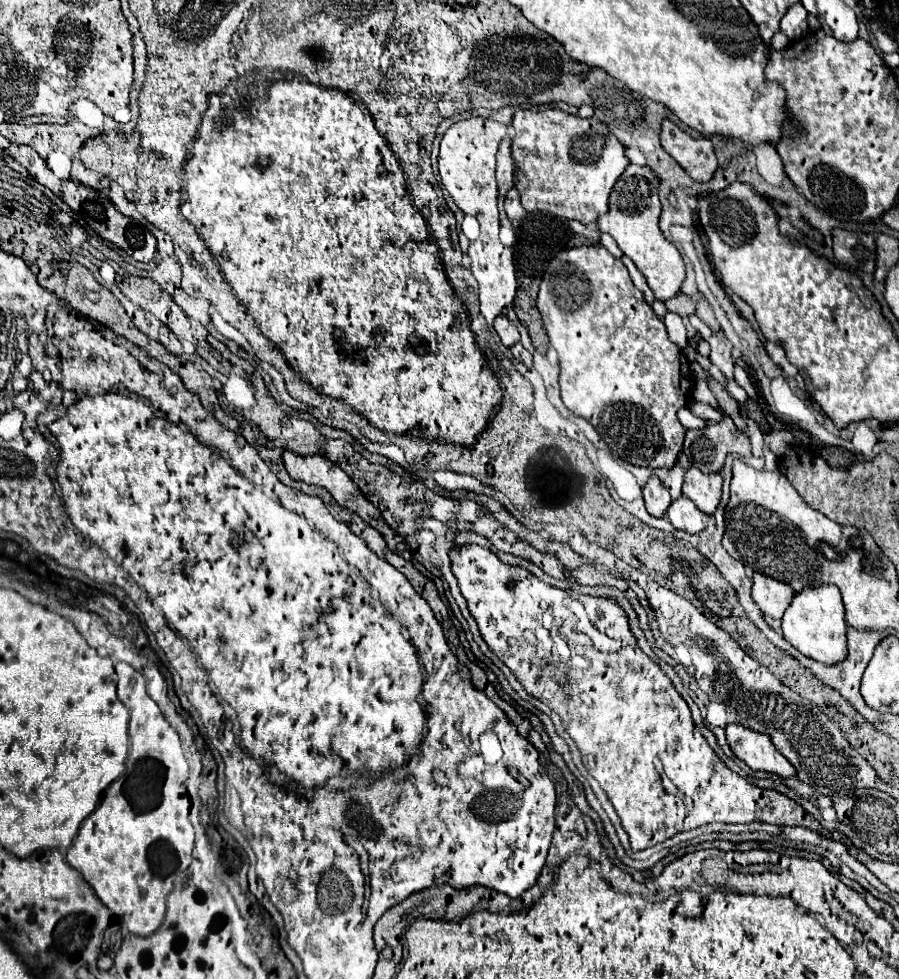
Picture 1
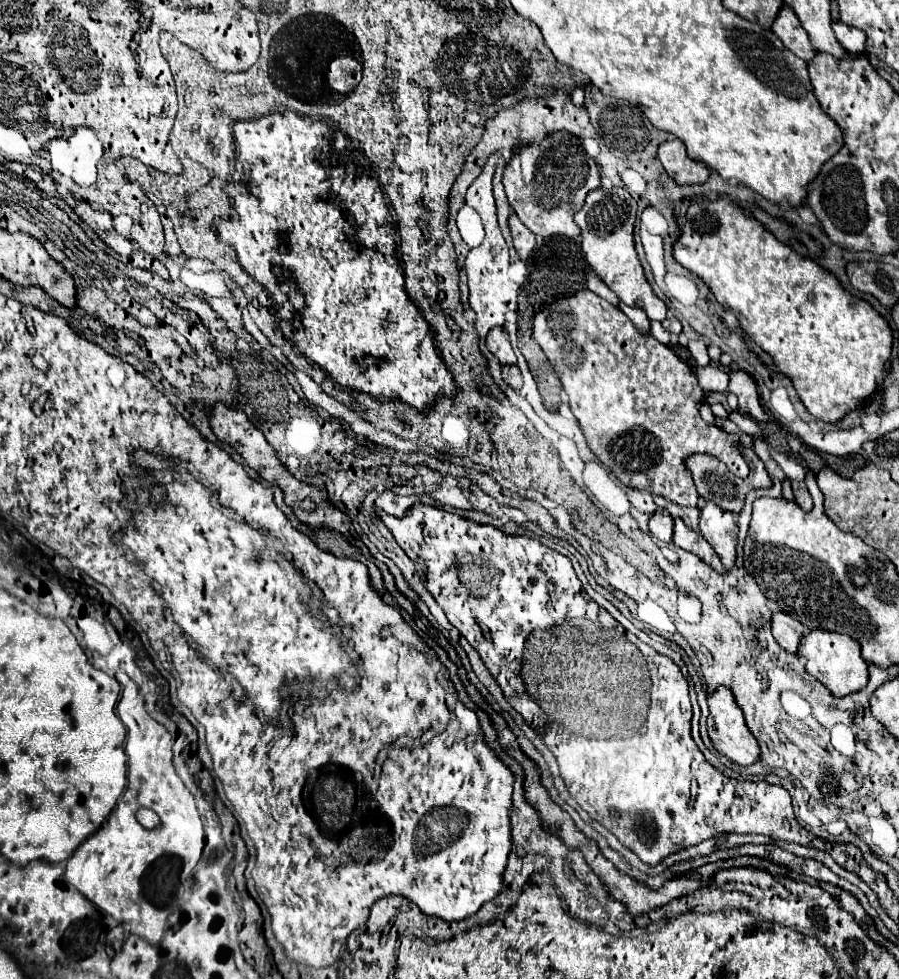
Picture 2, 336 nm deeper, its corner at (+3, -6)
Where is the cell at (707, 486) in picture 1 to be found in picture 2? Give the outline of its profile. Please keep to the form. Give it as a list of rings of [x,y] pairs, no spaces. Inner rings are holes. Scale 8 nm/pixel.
[[[707,501],[701,507],[701,535],[717,551],[723,565],[733,569],[737,545],[737,515]]]

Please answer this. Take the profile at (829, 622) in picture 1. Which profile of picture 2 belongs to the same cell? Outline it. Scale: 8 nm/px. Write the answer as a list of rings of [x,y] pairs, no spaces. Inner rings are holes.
[[[815,629],[801,639],[799,655],[803,655],[807,659],[807,663],[805,663],[807,673],[811,673],[815,679],[819,679],[835,697],[845,697],[849,693],[855,693],[869,683],[867,663],[861,657],[861,649],[857,645],[857,641],[851,639],[849,635]]]

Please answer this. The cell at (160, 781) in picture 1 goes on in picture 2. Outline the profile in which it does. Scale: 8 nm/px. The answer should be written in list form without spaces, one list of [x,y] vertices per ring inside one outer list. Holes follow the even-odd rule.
[[[117,673],[117,681],[121,683],[121,699],[117,703],[117,715],[127,729],[127,741],[125,741],[127,787],[121,793],[109,819],[101,825],[101,829],[97,833],[93,833],[89,839],[85,839],[77,847],[73,857],[67,861],[65,879],[81,895],[85,895],[93,905],[97,905],[99,909],[109,913],[119,925],[123,925],[125,931],[139,935],[139,937],[147,939],[149,943],[157,945],[165,933],[167,917],[175,907],[179,887],[185,881],[189,881],[195,865],[201,859],[205,835],[203,835],[201,817],[195,807],[195,799],[189,793],[189,789],[183,785],[183,781],[179,779],[179,775],[175,773],[173,763],[171,763],[173,737],[161,723],[157,723],[155,719],[149,717],[149,713],[145,711],[143,699],[139,695],[139,687],[125,673]],[[139,807],[153,809],[161,817],[161,827],[157,827],[153,831],[145,831],[135,821],[135,811]]]

